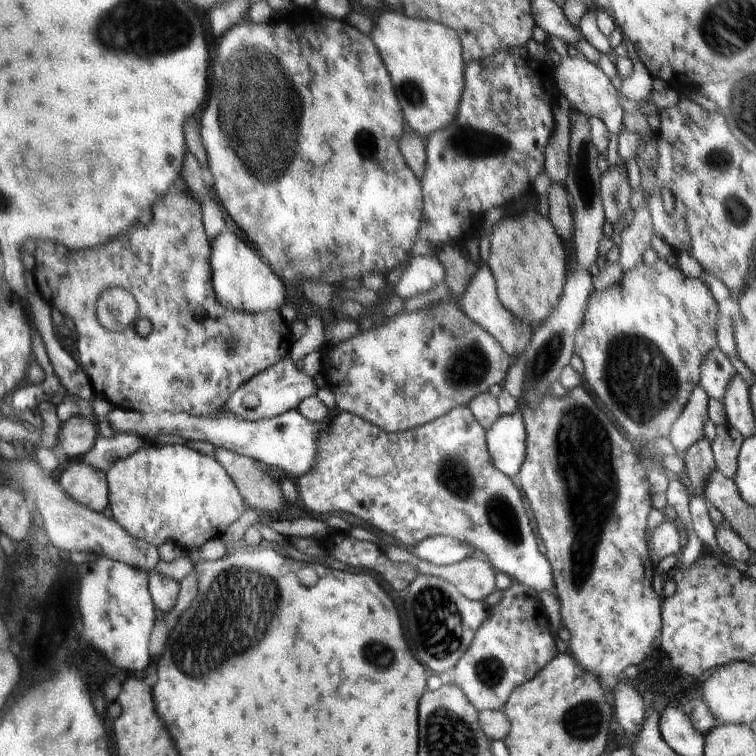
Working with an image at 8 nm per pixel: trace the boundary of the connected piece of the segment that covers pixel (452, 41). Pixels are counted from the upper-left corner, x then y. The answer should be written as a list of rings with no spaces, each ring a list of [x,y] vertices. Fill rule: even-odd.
[[[393,9],[391,12],[382,12],[375,17],[372,40],[374,40],[374,46],[381,54],[386,70],[389,72],[406,127],[424,138],[431,132],[446,128],[446,124],[450,124],[458,112],[462,90],[464,90],[466,62],[462,60],[462,46],[460,46],[458,34],[442,24],[410,18],[400,9]]]

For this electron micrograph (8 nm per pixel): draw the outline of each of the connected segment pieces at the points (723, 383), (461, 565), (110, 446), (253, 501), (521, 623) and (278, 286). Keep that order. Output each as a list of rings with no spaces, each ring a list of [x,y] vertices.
[[[716,346],[711,348],[700,365],[699,385],[710,399],[721,401],[729,386],[729,380],[736,374],[736,369],[727,356]]]
[[[388,546],[386,554],[396,562],[413,564],[420,574],[440,577],[452,583],[467,599],[482,601],[497,589],[495,569],[484,554],[476,551],[451,565],[433,565],[414,556],[410,550]]]
[[[116,431],[112,438],[101,437],[98,439],[94,448],[84,454],[82,460],[86,460],[86,462],[90,460],[90,464],[94,464],[94,468],[102,468],[102,471],[108,472],[116,460],[133,455],[142,446],[144,446],[142,436]]]
[[[222,448],[216,450],[216,460],[220,460],[222,468],[226,468],[230,478],[236,480],[236,486],[242,492],[247,509],[274,514],[282,510],[284,498],[278,480],[262,472],[256,462]]]
[[[514,580],[502,591],[500,601],[488,607],[487,617],[477,628],[476,636],[452,669],[456,684],[476,710],[502,711],[515,688],[559,655],[547,612],[542,607],[533,588]]]
[[[220,231],[218,238],[211,241],[210,268],[214,278],[214,290],[218,302],[228,310],[261,313],[279,310],[286,304],[282,279],[273,271],[253,246],[242,242],[232,232]]]

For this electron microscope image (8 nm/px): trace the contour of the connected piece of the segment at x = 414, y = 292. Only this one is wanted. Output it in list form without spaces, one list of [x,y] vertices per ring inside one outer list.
[[[440,256],[411,257],[406,264],[401,279],[393,284],[391,293],[402,299],[414,298],[438,284],[445,282],[445,270],[439,261]]]

